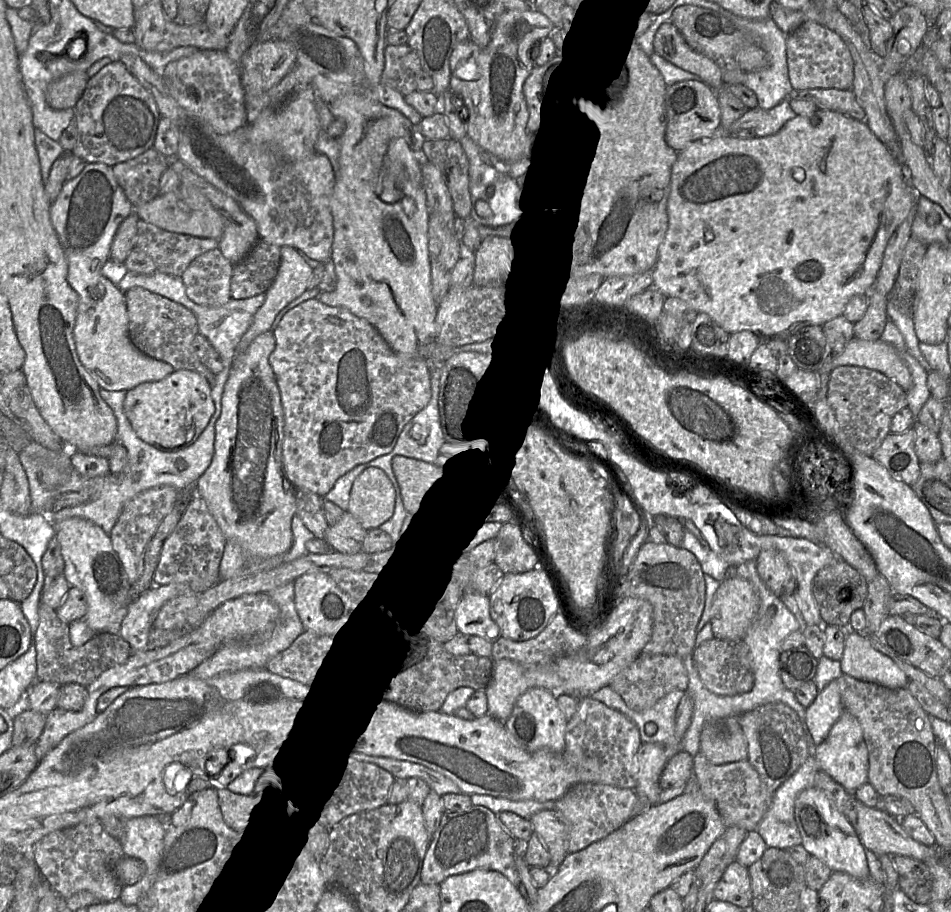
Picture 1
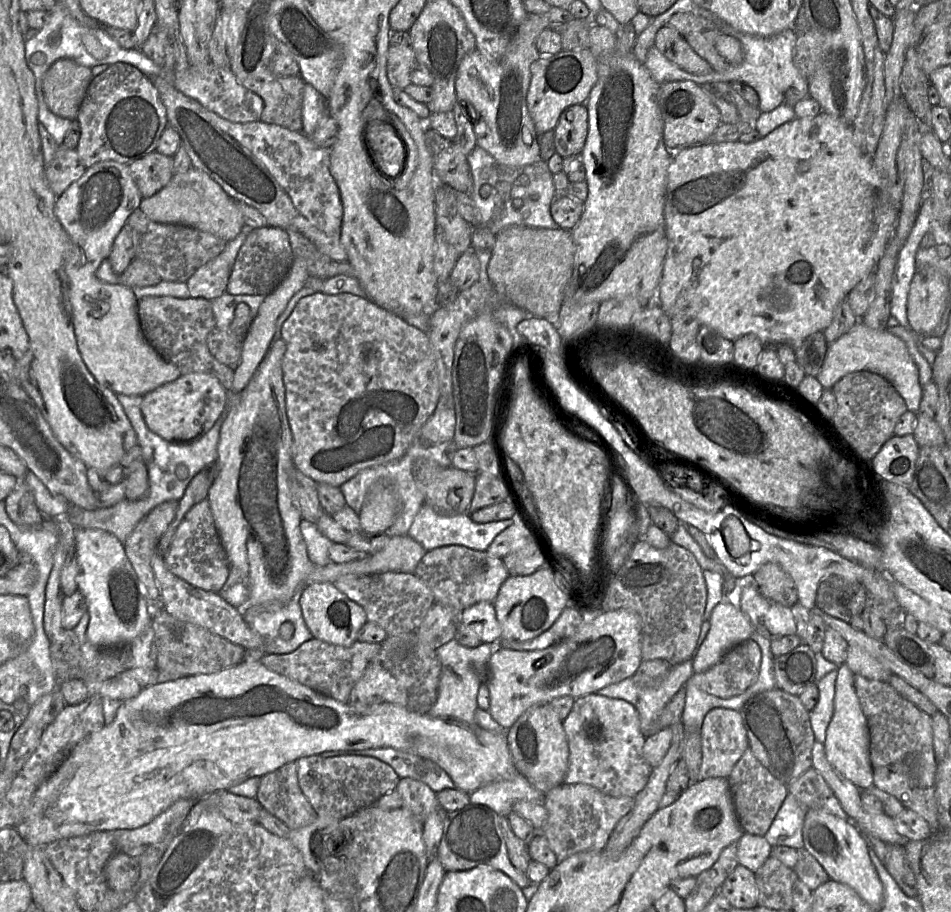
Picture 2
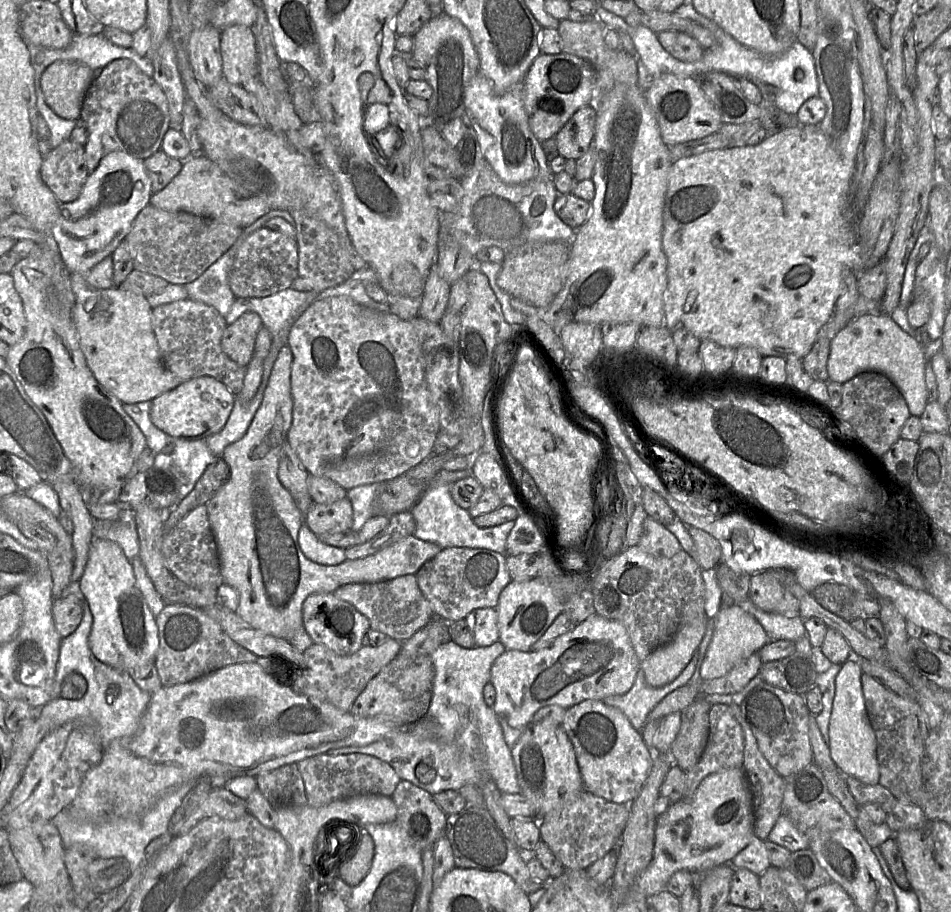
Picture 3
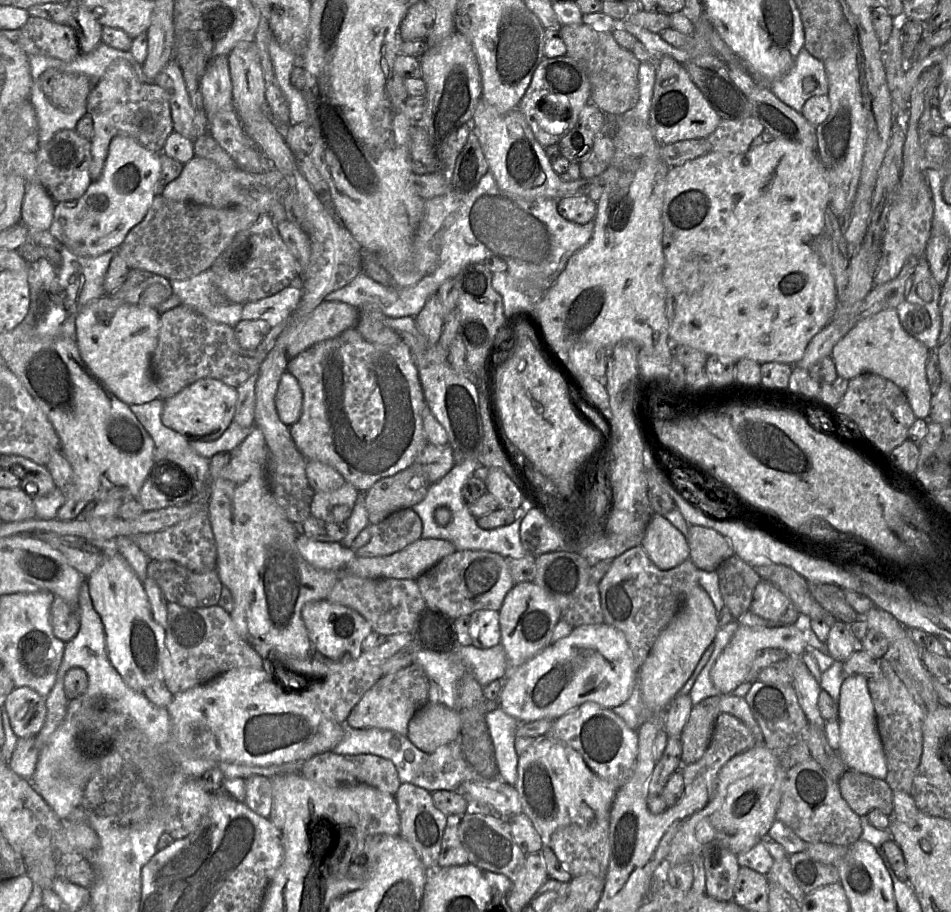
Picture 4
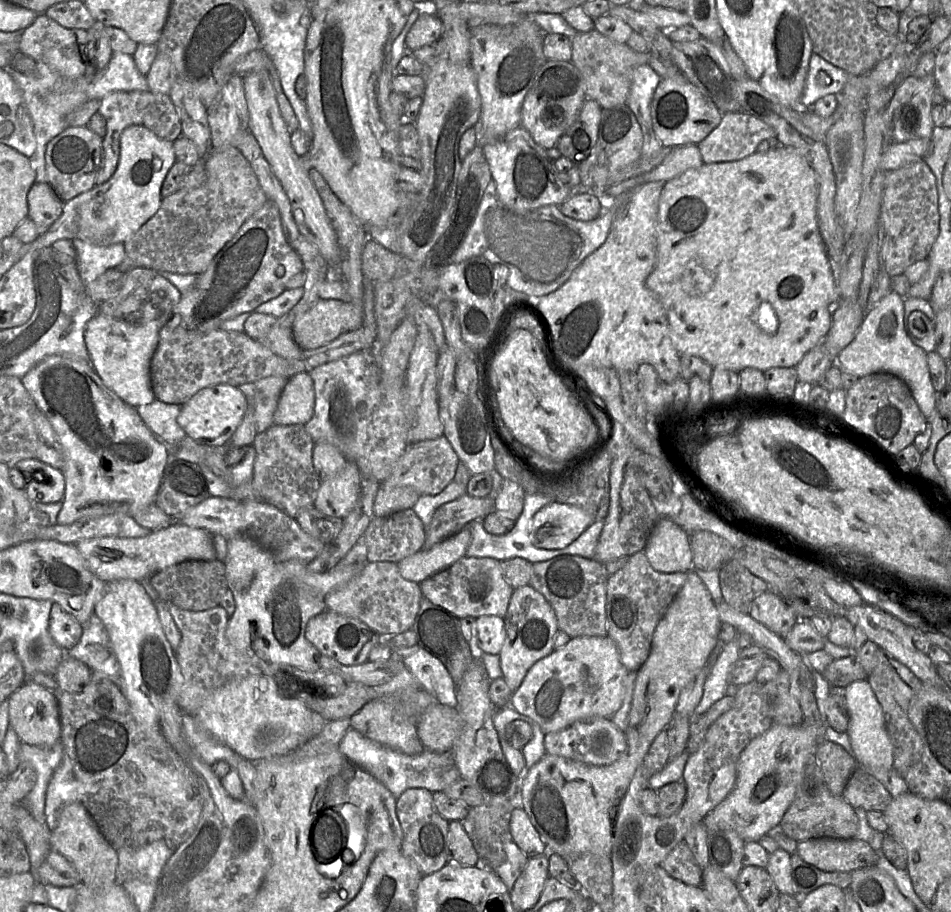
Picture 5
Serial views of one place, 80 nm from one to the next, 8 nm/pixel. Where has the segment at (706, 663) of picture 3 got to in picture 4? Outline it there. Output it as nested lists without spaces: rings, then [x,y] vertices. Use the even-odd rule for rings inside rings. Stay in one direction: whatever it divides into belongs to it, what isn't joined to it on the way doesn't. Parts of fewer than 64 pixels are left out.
[[[740,624],[730,643],[717,658],[712,670],[711,678],[715,687],[721,694],[730,694],[739,685],[749,681],[749,671],[753,660],[759,651],[765,648],[780,648],[788,655],[801,655],[807,651],[808,644],[803,632],[795,625],[781,627],[753,627]]]

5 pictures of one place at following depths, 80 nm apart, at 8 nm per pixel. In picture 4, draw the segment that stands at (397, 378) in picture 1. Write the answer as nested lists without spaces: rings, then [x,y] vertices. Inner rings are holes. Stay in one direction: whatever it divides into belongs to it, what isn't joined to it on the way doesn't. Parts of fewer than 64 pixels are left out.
[[[356,327],[349,328],[337,337],[317,343],[294,358],[289,359],[287,371],[298,380],[303,392],[300,418],[289,427],[293,442],[307,461],[316,460],[333,467],[344,478],[346,483],[354,486],[359,492],[367,492],[377,481],[392,476],[411,466],[429,443],[423,426],[423,413],[425,410],[424,392],[414,355],[404,340],[400,340],[397,344],[393,345],[373,343],[367,341]]]

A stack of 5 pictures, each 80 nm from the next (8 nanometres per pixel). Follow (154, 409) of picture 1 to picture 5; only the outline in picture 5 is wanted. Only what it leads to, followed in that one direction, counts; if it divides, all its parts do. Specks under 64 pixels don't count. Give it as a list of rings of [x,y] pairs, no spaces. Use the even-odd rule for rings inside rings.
[[[218,384],[201,389],[181,405],[177,423],[187,437],[201,444],[225,446],[231,440],[247,409],[241,390],[227,384]]]

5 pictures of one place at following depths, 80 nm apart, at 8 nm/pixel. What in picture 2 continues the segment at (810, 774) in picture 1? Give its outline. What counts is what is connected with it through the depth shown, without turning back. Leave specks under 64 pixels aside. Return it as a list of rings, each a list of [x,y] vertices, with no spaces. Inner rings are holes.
[[[790,793],[786,796],[764,838],[774,846],[804,848],[803,825],[806,810]]]

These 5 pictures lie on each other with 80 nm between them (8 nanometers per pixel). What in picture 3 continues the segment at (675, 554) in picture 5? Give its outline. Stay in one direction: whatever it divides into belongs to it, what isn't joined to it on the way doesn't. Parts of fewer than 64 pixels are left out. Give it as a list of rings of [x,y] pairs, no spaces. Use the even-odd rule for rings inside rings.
[[[648,516],[638,545],[653,556],[665,558],[673,557],[682,549],[677,537],[666,526]]]

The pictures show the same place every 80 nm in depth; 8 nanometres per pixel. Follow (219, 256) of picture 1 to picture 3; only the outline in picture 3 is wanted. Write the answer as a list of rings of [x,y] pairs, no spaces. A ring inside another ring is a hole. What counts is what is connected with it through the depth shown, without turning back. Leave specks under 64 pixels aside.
[[[270,210],[252,225],[244,228],[242,234],[226,253],[210,265],[197,279],[184,285],[188,293],[188,299],[212,306],[221,316],[225,317],[236,299],[229,286],[229,272],[233,266],[239,246],[251,233],[265,226],[267,221],[275,217],[294,223],[294,218],[290,211]]]

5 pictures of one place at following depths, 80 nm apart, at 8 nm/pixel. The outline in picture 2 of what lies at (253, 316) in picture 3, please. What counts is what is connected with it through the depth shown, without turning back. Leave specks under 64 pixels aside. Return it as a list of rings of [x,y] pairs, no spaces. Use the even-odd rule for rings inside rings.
[[[241,303],[237,306],[234,319],[227,330],[214,329],[208,335],[208,349],[217,361],[233,369],[238,365],[242,343],[253,318],[248,305]]]

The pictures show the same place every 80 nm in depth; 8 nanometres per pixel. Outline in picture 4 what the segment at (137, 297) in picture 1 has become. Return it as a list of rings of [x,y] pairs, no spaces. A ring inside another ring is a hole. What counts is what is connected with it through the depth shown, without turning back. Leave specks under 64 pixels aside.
[[[184,304],[161,313],[159,319],[158,343],[150,359],[150,372],[163,401],[203,378],[217,379],[237,389],[259,372],[267,355],[261,348],[242,348],[231,326],[210,321]]]

